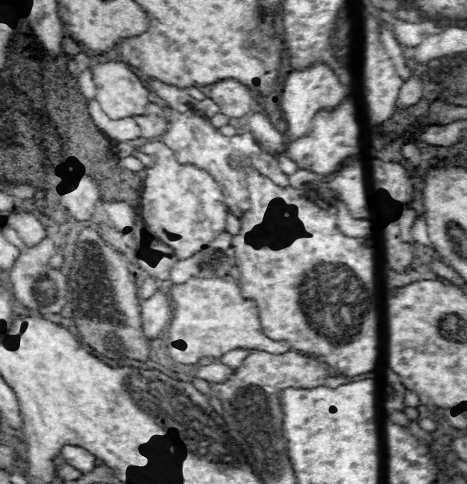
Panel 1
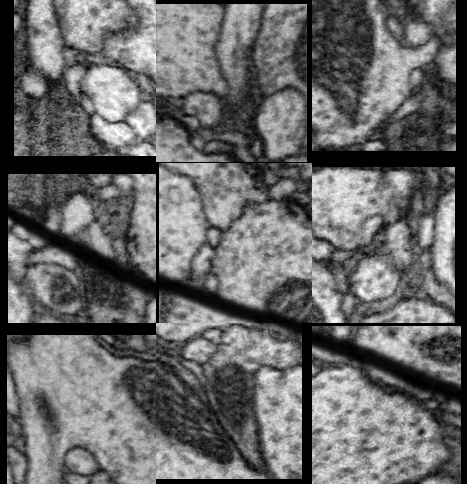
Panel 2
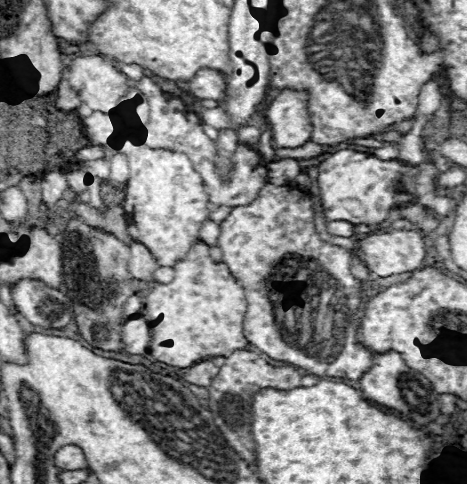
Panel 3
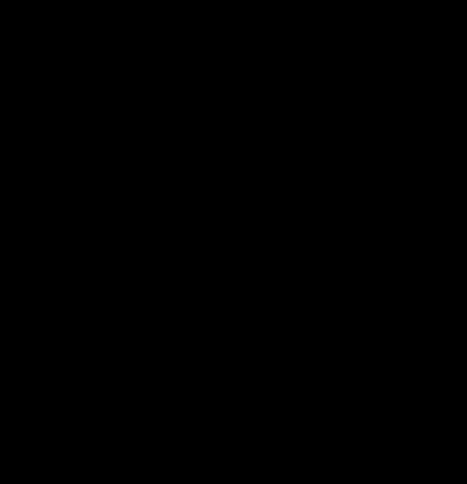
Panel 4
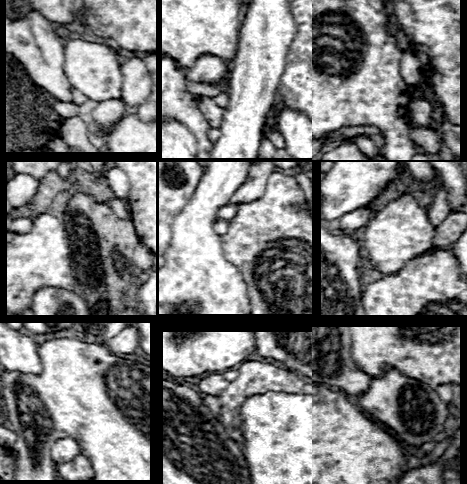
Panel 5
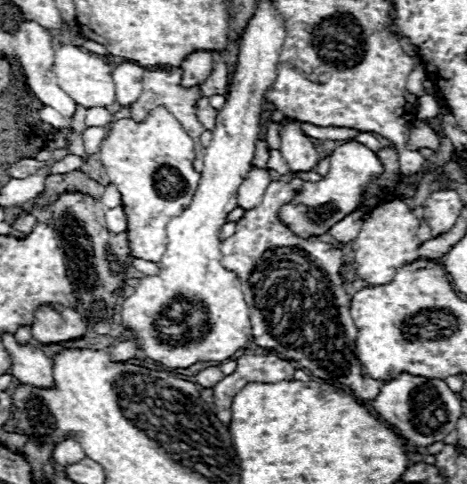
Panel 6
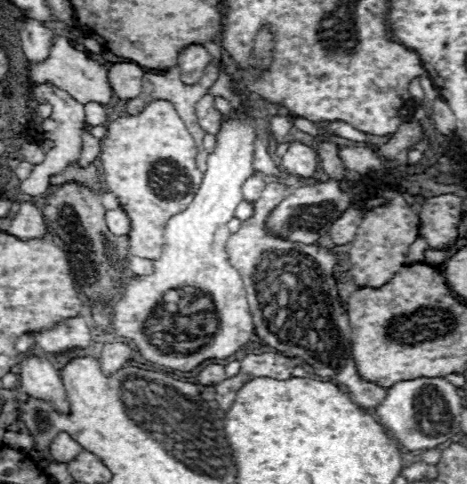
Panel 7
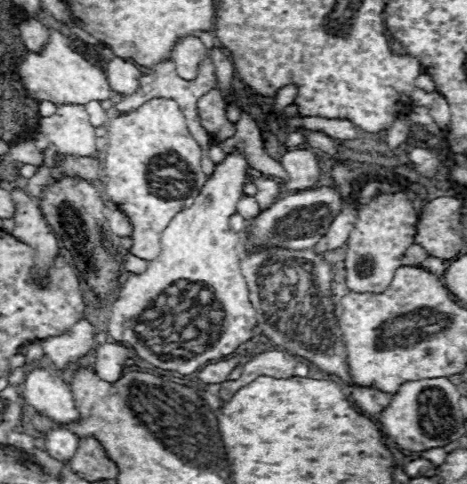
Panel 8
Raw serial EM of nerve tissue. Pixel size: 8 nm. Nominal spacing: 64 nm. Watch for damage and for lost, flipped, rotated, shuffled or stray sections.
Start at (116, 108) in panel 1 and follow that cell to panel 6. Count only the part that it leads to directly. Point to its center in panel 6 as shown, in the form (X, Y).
(86, 78)

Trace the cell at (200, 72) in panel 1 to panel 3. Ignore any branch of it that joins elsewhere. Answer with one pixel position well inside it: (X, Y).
(166, 13)

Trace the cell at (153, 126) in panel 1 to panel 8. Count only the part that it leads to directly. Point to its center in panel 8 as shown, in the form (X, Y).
(123, 76)

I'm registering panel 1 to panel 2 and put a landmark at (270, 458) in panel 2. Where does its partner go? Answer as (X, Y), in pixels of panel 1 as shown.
(294, 472)

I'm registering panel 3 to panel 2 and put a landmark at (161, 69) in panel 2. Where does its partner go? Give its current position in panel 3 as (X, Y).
(171, 56)

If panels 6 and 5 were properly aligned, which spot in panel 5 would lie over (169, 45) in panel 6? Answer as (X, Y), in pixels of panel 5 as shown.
(175, 42)

